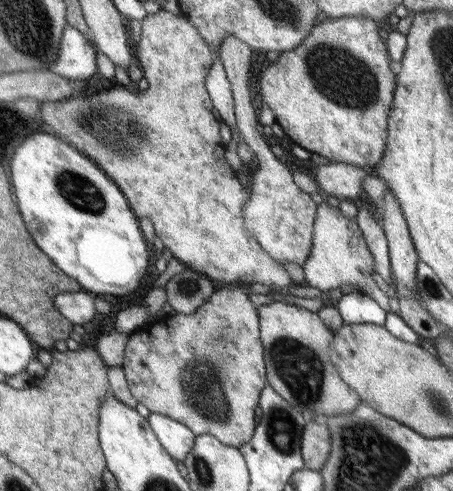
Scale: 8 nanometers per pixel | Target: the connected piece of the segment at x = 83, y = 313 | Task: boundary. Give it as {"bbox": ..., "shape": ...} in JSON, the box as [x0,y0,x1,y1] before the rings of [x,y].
{"bbox":[55,291,96,325],"shape":[[[87,291],[61,293],[55,297],[55,305],[69,322],[78,325],[91,322],[96,313]]]}

